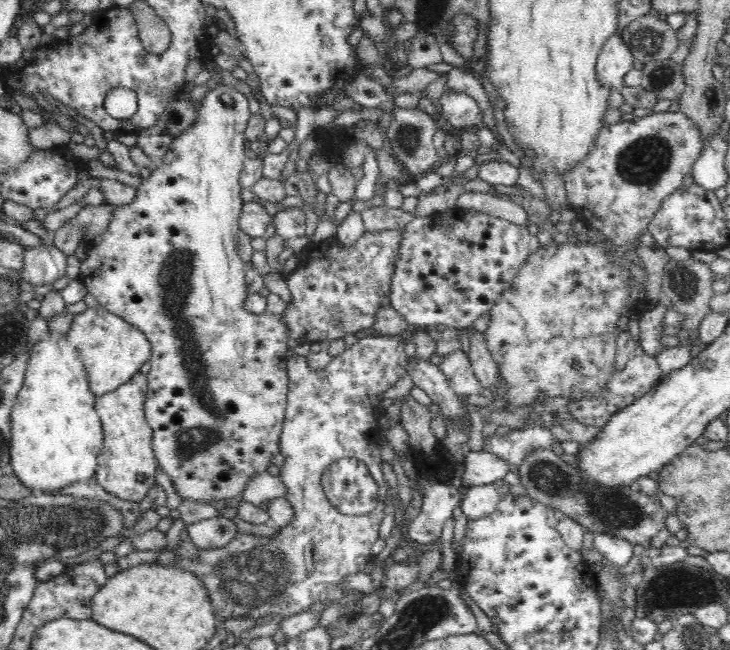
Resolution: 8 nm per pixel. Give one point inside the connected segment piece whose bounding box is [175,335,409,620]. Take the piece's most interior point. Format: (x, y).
(329, 415)

